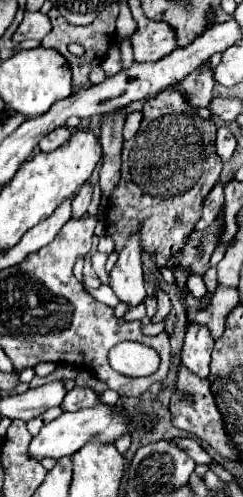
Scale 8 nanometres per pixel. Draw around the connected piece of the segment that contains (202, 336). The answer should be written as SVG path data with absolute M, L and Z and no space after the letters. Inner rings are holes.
M187 320L185 338L181 348L181 362L199 378L209 376L209 360L213 350L213 336L205 324Z

